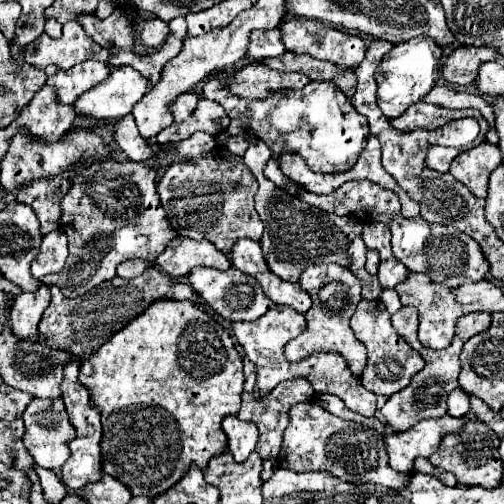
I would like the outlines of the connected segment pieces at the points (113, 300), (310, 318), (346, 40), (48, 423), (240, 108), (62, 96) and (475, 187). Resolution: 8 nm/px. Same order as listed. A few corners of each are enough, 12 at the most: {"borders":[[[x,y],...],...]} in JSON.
{"borders":[[[161,269],[67,299],[51,285],[39,339],[87,359],[155,297],[201,303]],[[309,265],[301,287],[313,305],[305,331],[285,345],[297,363],[343,355],[361,377],[367,351],[349,327],[361,301],[347,267]],[[323,21],[281,25],[291,53],[355,69],[367,53],[363,37]],[[33,399],[23,443],[39,467],[59,471],[75,429],[63,399]],[[229,77],[201,97],[265,141],[277,163],[299,153],[315,173],[343,173],[367,145],[367,117],[333,81],[265,99]],[[89,59],[67,71],[45,67],[59,103],[71,105],[109,75]],[[485,141],[453,159],[449,173],[475,197],[485,197],[489,175],[501,163]]]}

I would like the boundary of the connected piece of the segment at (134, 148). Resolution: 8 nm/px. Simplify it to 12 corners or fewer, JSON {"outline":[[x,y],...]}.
{"outline":[[131,115],[115,125],[115,141],[131,161],[151,163],[153,149]]}

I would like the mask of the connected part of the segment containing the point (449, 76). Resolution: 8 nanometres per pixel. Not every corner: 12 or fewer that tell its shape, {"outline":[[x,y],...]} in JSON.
{"outline":[[459,47],[443,59],[441,75],[471,85],[487,61],[503,61],[495,49]]}

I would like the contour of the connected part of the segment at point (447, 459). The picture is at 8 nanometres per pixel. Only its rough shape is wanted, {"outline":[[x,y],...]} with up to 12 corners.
{"outline":[[481,421],[431,463],[461,485],[499,485],[499,437]]}

